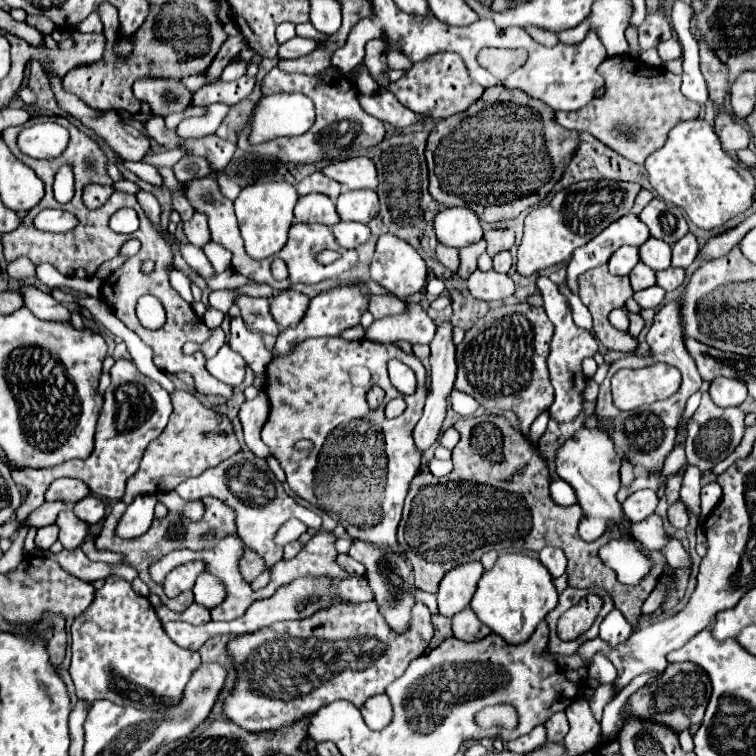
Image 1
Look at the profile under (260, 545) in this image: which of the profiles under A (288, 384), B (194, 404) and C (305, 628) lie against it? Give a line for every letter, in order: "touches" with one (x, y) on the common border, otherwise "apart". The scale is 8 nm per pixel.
A: touches (301, 501)
B: touches (206, 469)
C: apart

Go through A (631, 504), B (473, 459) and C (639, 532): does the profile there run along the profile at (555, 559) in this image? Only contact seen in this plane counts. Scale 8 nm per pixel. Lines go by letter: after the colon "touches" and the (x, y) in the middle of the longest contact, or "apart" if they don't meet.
A: apart
B: touches (563, 553)
C: apart

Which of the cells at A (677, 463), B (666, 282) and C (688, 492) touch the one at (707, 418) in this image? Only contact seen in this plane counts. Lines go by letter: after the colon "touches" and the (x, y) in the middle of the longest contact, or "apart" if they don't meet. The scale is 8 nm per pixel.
A: touches (685, 454)
B: apart
C: touches (695, 466)

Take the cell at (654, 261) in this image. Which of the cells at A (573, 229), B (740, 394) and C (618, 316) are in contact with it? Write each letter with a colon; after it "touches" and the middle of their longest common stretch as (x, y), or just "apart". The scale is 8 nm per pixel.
A: apart
B: apart
C: apart

